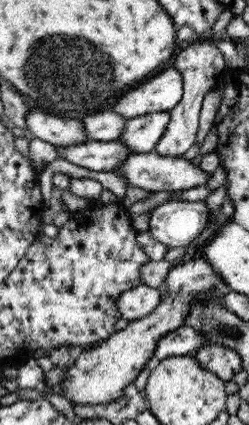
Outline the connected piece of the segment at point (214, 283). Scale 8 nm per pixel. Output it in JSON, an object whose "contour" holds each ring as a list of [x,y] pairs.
{"contour":[[[202,258],[190,260],[182,265],[170,267],[168,276],[168,297],[156,307],[156,310],[143,319],[128,322],[122,330],[104,340],[99,347],[88,352],[80,352],[73,366],[70,366],[63,378],[63,393],[72,403],[108,403],[122,397],[126,385],[130,385],[146,361],[153,358],[153,352],[158,340],[164,338],[166,333],[175,331],[184,324],[189,315],[193,298],[204,298],[211,292],[216,300],[223,300],[223,291],[228,289],[215,275],[212,266]]]}

